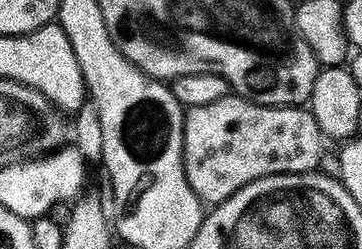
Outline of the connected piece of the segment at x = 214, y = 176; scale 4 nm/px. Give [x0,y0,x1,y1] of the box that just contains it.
[181,93,321,205]

